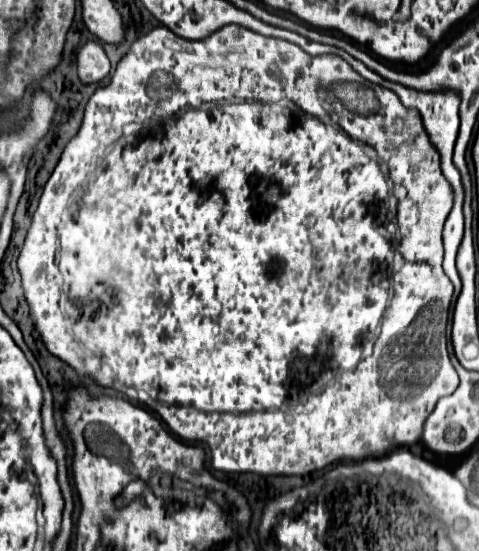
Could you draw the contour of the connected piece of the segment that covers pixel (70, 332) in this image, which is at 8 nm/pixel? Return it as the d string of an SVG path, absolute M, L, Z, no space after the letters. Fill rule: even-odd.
M226 24L220 28L220 32L212 32L208 40L196 42L184 40L164 26L156 26L148 32L148 36L140 36L130 46L130 50L118 62L110 84L100 86L90 96L78 134L66 144L60 162L44 186L40 204L28 228L26 242L18 256L24 300L30 306L34 330L40 334L40 340L50 354L58 356L80 376L94 378L98 386L112 388L120 394L126 394L128 400L154 410L182 440L208 444L212 452L212 468L216 470L290 476L322 470L338 460L384 456L398 446L418 442L424 420L434 410L436 402L442 396L452 394L459 385L459 376L448 360L446 348L448 308L454 294L454 286L442 270L442 226L454 204L454 192L448 186L450 184L440 170L440 154L434 144L430 144L426 128L420 122L420 112L416 112L416 108L404 108L392 90L366 82L344 58L336 54L310 56L292 42L260 36L258 32L240 28L238 24ZM292 80L312 80L312 84L320 84L324 90L336 82L366 84L376 92L380 108L376 112L338 112L336 122L344 128L342 130L340 126L324 124L320 118L306 114L312 112L308 100L316 98L318 88L308 88L306 98L304 84L300 84L300 92L296 92L296 84L292 84ZM132 124L140 126L140 132L134 138L124 134L124 130ZM350 136L354 140L364 140L364 144L370 144L372 148L374 146L378 156L386 162L394 182L391 197L390 186L380 164L364 152L366 145L356 144ZM312 176L330 178L322 180ZM397 200L396 232L394 212L397 213ZM394 234L397 238L395 246L392 243ZM397 246L404 258L404 266L400 272L393 272L392 275L390 266L394 262ZM104 366L108 366L108 372L112 368L112 374L102 374L100 368Z

